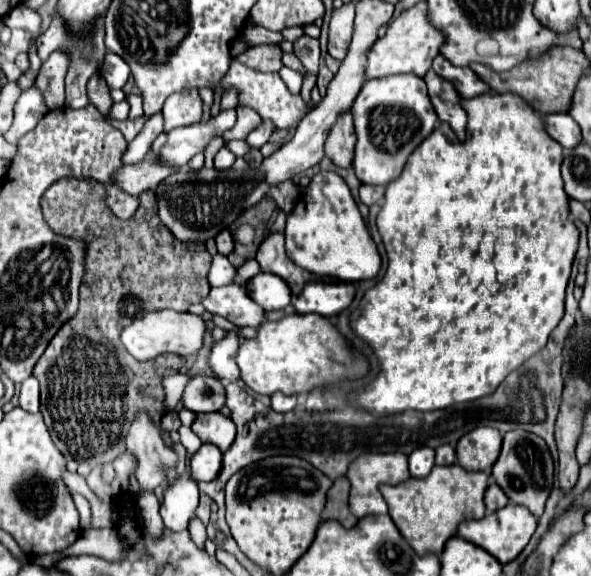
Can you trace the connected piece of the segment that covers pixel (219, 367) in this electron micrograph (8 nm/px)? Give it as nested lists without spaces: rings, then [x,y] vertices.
[[[230,332],[224,340],[216,342],[210,354],[210,368],[216,372],[216,376],[224,382],[238,382],[240,370],[236,366],[236,350],[238,350],[238,338],[234,332]]]

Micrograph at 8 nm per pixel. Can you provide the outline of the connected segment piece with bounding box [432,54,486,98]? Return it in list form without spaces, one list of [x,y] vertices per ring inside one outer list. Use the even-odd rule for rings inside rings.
[[[436,56],[434,64],[432,64],[434,72],[440,74],[444,80],[452,82],[452,86],[456,86],[456,92],[462,98],[474,98],[480,96],[482,92],[486,92],[486,84],[470,70],[470,68],[458,68],[452,66],[444,56]]]

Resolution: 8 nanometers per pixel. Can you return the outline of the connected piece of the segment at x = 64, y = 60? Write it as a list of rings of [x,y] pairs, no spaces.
[[[54,50],[36,76],[36,86],[40,86],[42,94],[46,96],[48,108],[64,106],[64,76],[68,70],[68,56],[62,50]]]

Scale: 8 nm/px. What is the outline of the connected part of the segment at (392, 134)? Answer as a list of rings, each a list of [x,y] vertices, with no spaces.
[[[396,74],[392,78],[376,78],[372,82],[364,82],[350,112],[358,136],[354,170],[362,184],[374,186],[388,184],[398,178],[414,148],[438,126],[426,84],[414,74]]]

